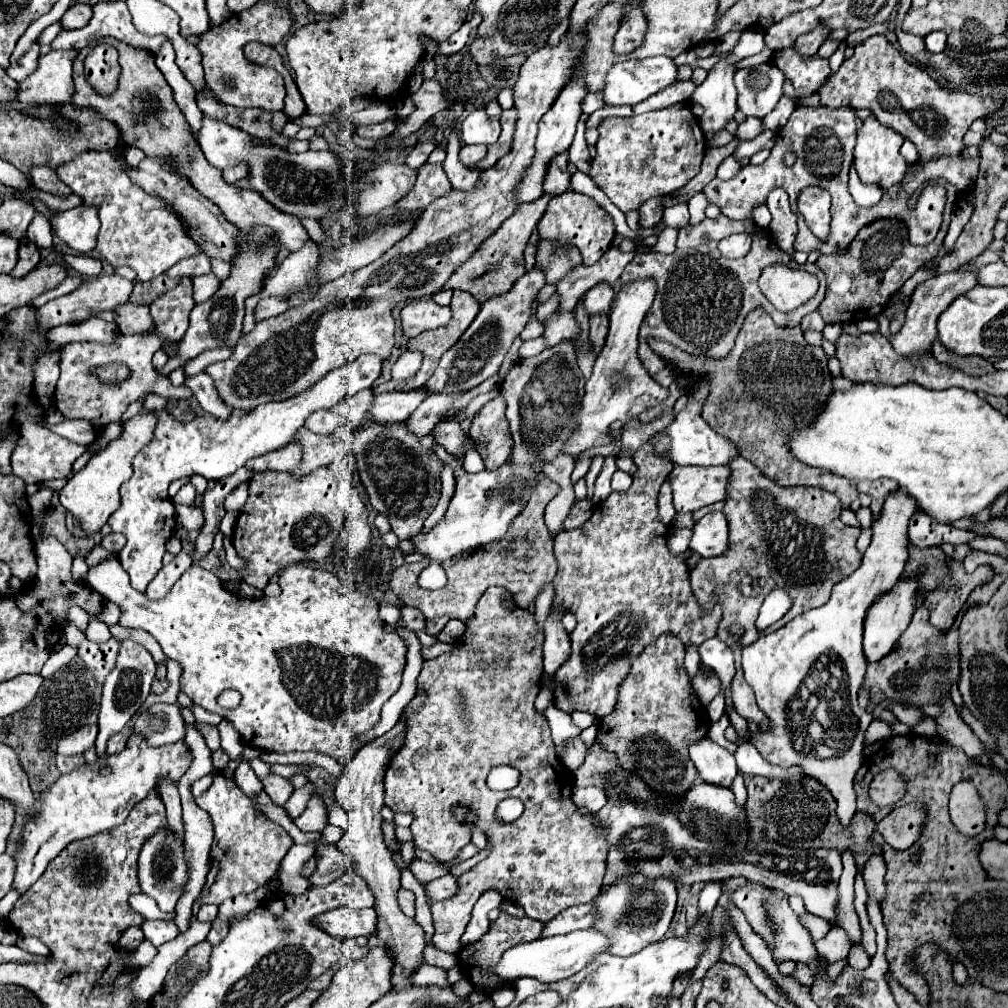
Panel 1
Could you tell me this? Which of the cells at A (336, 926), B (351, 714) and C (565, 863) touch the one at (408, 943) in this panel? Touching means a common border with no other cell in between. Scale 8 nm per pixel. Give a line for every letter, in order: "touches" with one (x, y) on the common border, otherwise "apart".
A: touches (377, 919)
B: touches (358, 750)
C: touches (392, 759)

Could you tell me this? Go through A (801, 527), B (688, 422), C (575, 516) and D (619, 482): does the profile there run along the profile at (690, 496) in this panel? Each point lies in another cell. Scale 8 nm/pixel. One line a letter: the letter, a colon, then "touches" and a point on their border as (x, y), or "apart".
A: touches (729, 481)
B: touches (700, 465)
C: apart
D: apart

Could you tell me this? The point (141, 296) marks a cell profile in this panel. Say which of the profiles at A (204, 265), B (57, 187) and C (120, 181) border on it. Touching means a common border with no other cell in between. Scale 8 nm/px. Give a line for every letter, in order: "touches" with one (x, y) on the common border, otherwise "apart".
A: touches (170, 278)
B: apart
C: touches (151, 279)

